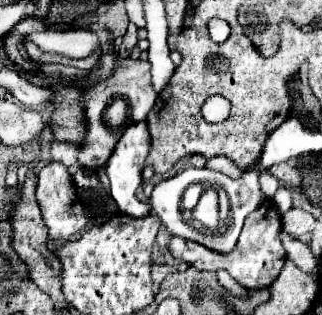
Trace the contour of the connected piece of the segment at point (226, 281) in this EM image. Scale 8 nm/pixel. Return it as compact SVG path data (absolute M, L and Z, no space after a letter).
M221 269L216 271L216 277L219 283L228 291L232 292L232 294L243 298L248 296L248 290L239 285L226 270Z

